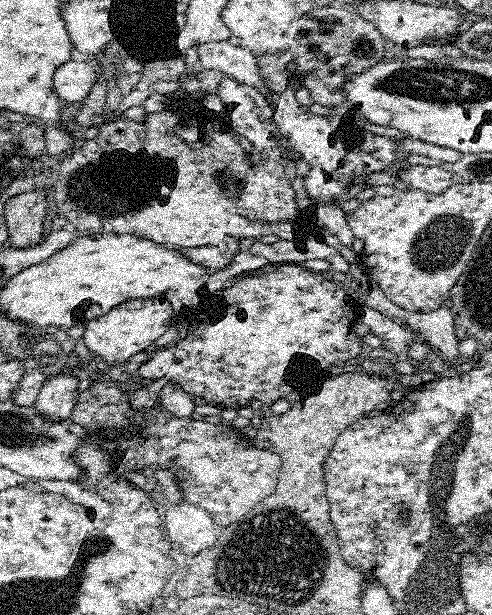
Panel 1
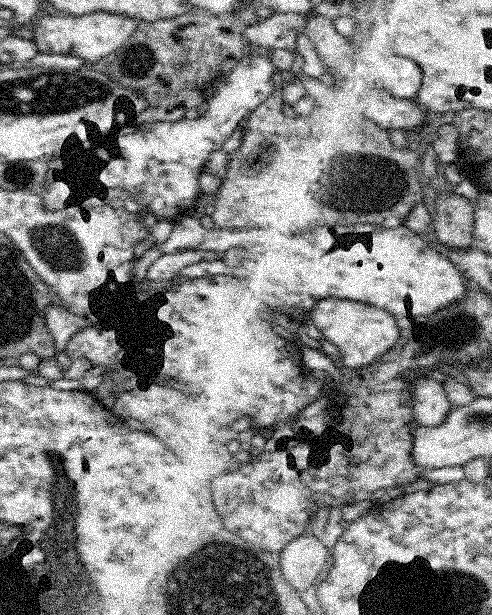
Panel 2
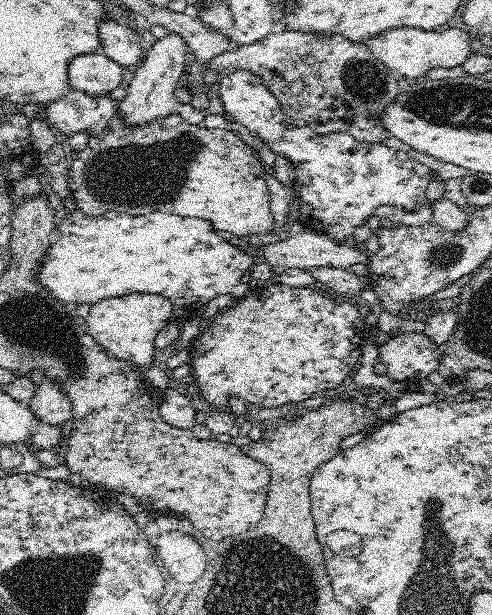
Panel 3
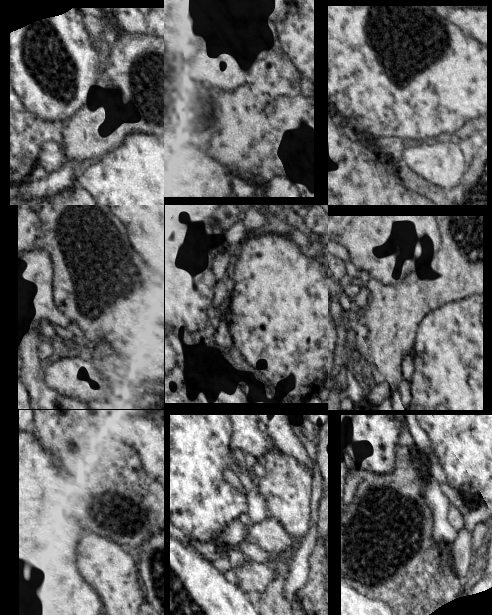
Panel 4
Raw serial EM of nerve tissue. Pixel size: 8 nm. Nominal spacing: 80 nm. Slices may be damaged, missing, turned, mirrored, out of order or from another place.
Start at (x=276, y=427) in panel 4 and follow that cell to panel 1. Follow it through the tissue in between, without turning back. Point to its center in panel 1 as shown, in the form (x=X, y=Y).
(x=285, y=250)

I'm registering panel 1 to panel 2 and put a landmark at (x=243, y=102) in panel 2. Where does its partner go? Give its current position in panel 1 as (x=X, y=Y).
(x=247, y=129)

